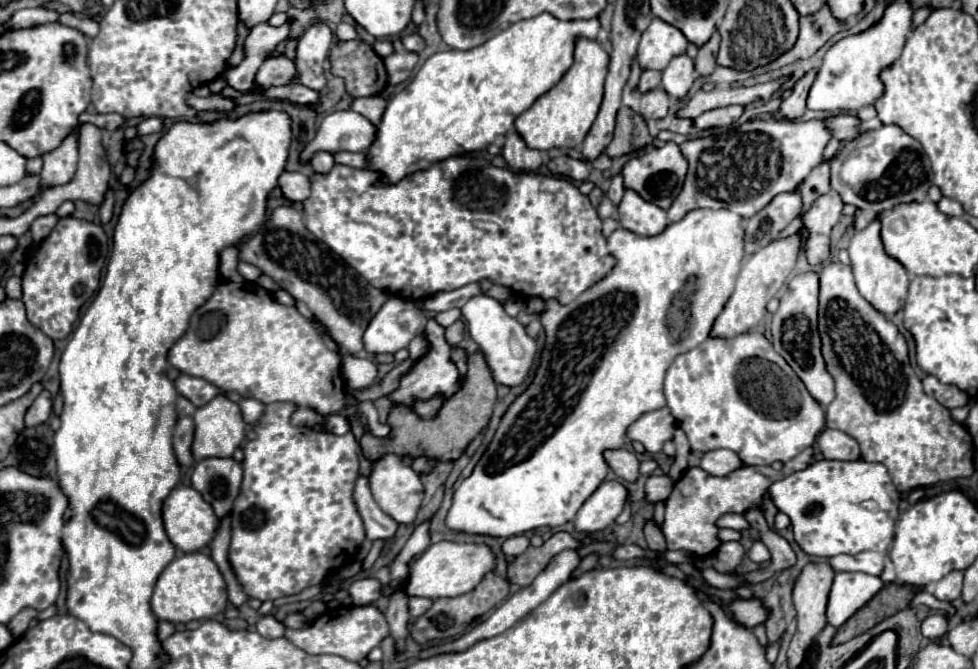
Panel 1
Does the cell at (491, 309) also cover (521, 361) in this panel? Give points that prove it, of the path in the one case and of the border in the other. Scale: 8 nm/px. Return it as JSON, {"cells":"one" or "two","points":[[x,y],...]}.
{"cells":"one","points":[[511,361]]}

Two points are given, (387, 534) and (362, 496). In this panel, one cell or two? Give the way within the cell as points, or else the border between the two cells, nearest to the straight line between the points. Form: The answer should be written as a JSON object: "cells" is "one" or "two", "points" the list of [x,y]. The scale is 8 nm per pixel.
{"cells":"one","points":[[386,534],[370,523]]}

